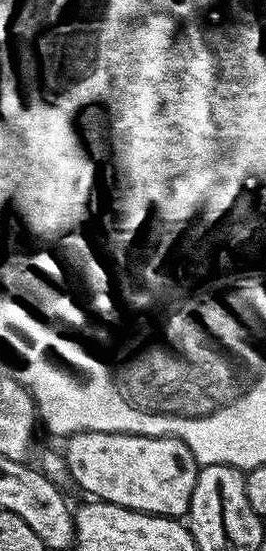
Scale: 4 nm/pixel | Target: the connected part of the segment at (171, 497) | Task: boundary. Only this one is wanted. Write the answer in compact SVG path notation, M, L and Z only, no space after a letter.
M77 432L74 436L68 437L66 448L63 448L63 455L67 466L69 467L69 475L72 483L78 484L85 492L90 492L90 497L96 498L98 501L106 504L118 504L124 508L130 508L136 512L147 512L151 516L172 516L181 518L188 513L189 503L191 502L191 494L197 485L197 474L199 465L197 460L191 454L191 450L179 438L174 436L140 436L139 434L127 434L126 432Z

